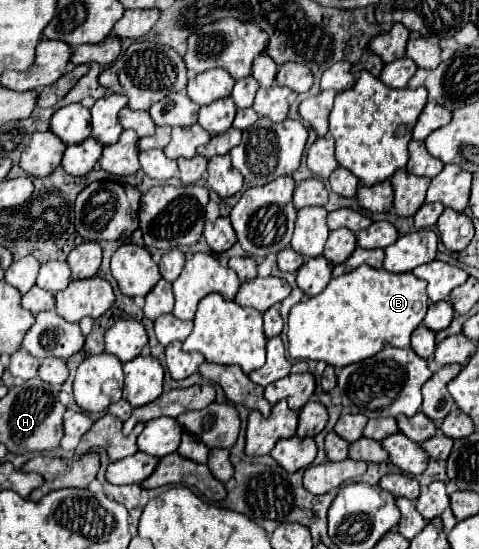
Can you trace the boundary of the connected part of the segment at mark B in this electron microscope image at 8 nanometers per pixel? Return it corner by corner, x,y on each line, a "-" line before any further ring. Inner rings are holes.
360,266
348,274
332,278
324,292
296,304
288,318
288,352
294,360
324,360
336,368
344,368
354,362
362,362
384,348
388,342
394,348
410,348
410,334
424,320
428,308
426,282
412,272
392,274
376,270
372,266

